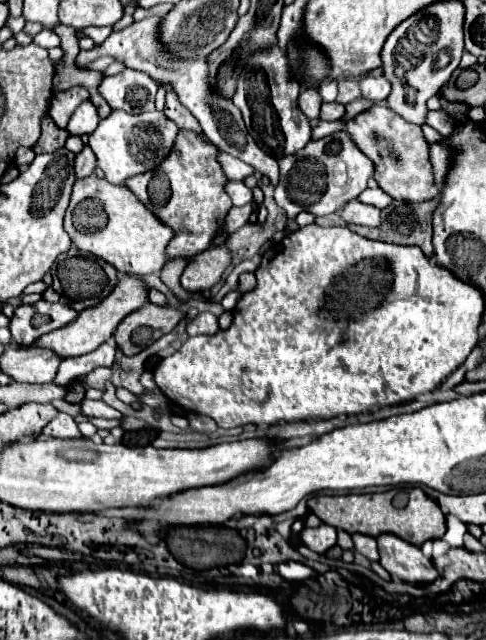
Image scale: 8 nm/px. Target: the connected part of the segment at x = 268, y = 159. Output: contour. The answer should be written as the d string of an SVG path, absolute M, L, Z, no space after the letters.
M153 16L153 18L145 18L141 22L133 22L131 26L127 26L121 32L111 32L103 44L93 46L91 50L81 50L77 54L77 66L83 68L83 66L87 66L89 62L93 62L93 60L97 60L101 56L112 56L117 61L127 62L127 68L137 68L137 70L149 74L155 80L165 78L169 84L175 82L175 90L179 94L181 104L185 104L191 110L191 114L199 120L199 124L203 128L203 134L219 150L223 150L227 154L233 154L235 158L241 158L243 162L251 164L257 172L269 176L271 184L277 184L279 182L279 164L277 164L277 160L273 156L265 154L257 146L253 136L247 132L247 128L243 124L243 118L241 118L241 112L237 110L237 106L231 100L215 96L215 94L209 92L205 60L193 60L193 62L191 60L171 60L169 56L161 54L161 48L157 46L159 22L161 22L161 18Z

